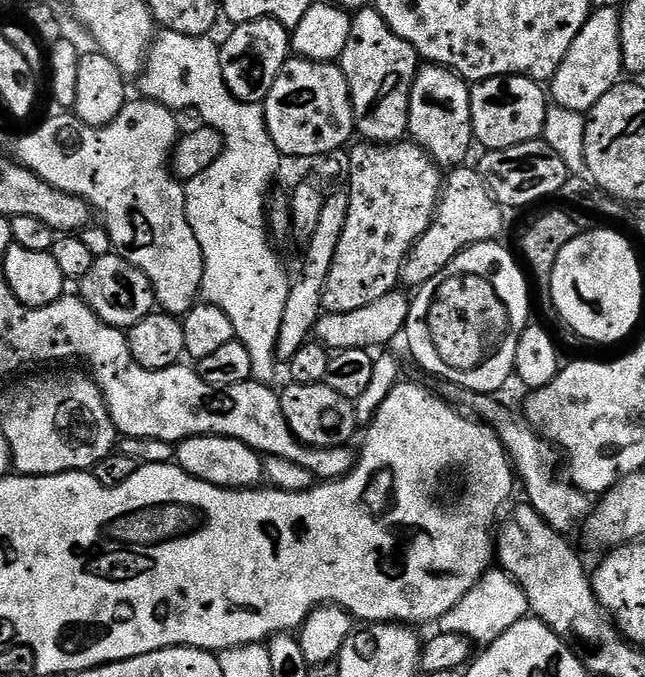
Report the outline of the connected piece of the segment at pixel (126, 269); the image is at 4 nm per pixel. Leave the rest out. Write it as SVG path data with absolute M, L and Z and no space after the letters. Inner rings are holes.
M118 255L97 256L90 266L90 271L78 282L78 295L80 299L98 314L102 322L111 328L127 330L133 328L142 318L152 315L157 307L156 295L150 286L150 278L142 274L130 262L126 262Z

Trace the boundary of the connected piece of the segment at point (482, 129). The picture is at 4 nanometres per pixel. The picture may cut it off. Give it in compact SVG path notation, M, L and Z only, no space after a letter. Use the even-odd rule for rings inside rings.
M495 76L489 80L479 81L471 89L472 101L470 110L472 111L472 135L477 145L485 144L483 147L488 150L497 148L509 148L518 146L522 142L541 139L544 135L544 123L546 114L550 107L549 97L546 95L537 81L528 76Z

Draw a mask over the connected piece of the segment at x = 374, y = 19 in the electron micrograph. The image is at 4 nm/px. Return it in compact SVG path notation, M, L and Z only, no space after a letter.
M374 6L367 8L358 8L351 13L352 21L350 22L350 38L346 38L346 50L342 50L339 58L339 66L342 74L348 83L348 93L352 99L352 122L357 133L360 132L365 141L370 144L394 144L403 141L408 136L408 115L410 114L410 94L414 86L414 78L418 71L418 57L414 46L410 46L410 42L406 42L402 38L398 38L398 34L394 34L394 30L390 30L390 26L386 22L386 18L382 18L382 14Z

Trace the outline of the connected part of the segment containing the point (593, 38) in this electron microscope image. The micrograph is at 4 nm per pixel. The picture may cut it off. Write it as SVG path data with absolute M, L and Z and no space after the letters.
M596 8L589 15L582 30L578 30L578 38L570 42L566 58L562 58L558 70L551 78L551 103L566 110L587 114L599 102L602 94L606 94L615 84L621 83L623 72L620 12L614 8Z

